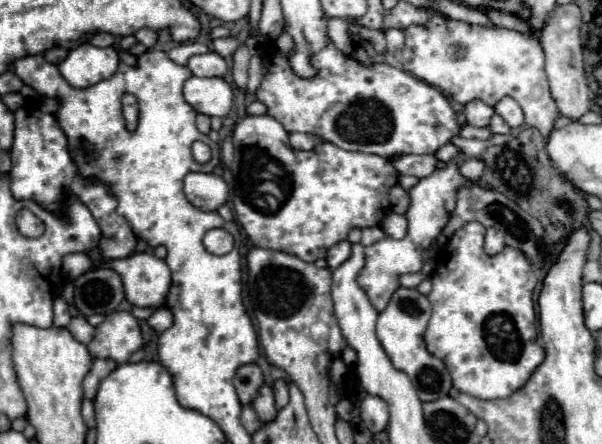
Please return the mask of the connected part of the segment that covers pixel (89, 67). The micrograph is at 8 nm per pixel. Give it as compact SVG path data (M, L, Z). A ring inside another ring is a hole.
M90 42L74 48L66 60L58 64L64 80L76 88L92 86L104 78L110 78L118 68L118 52L110 48L98 48Z

